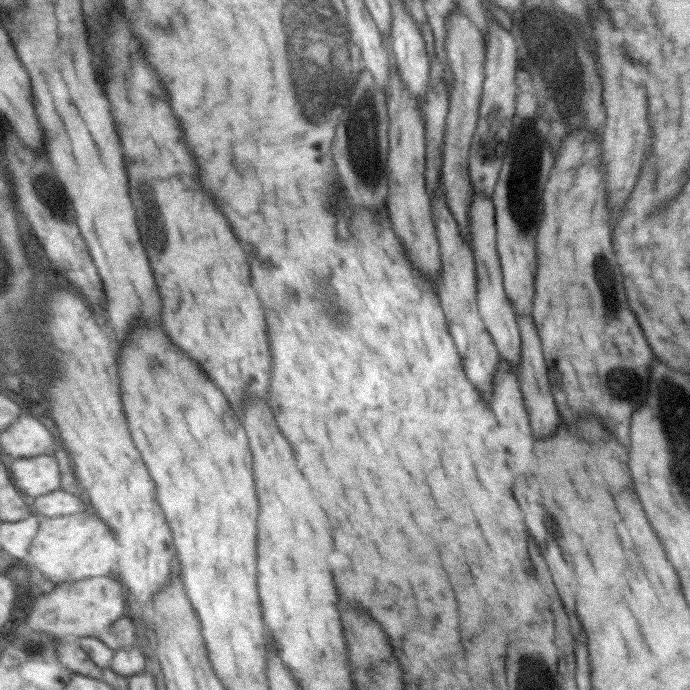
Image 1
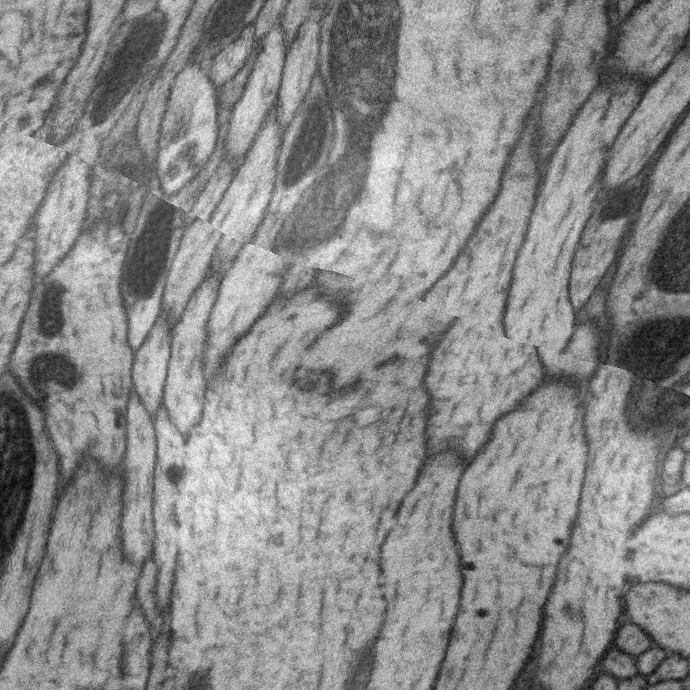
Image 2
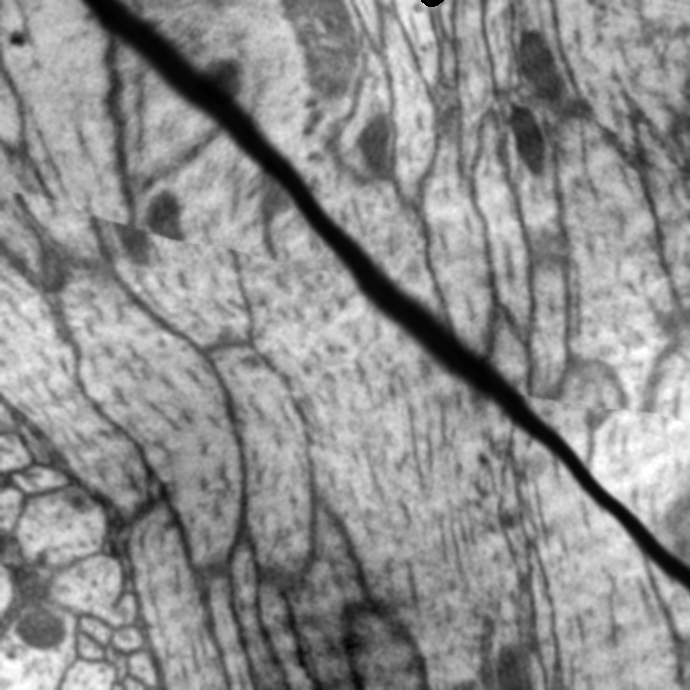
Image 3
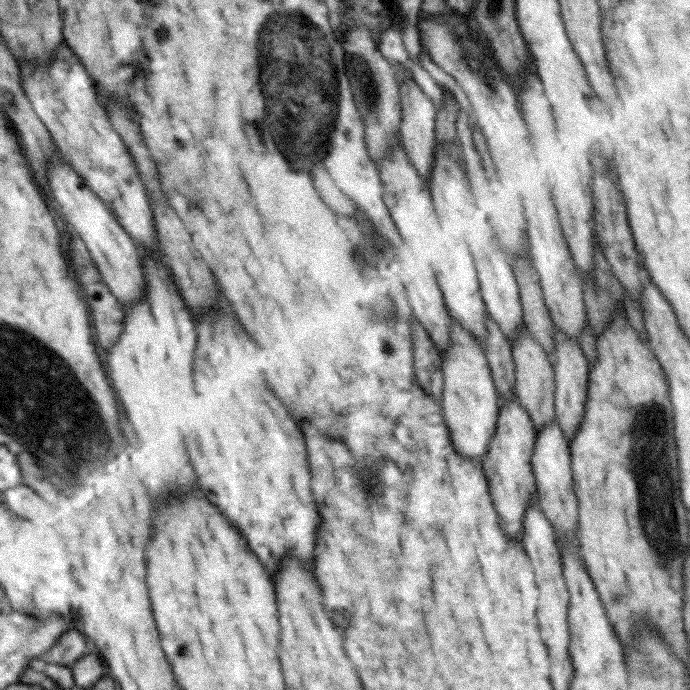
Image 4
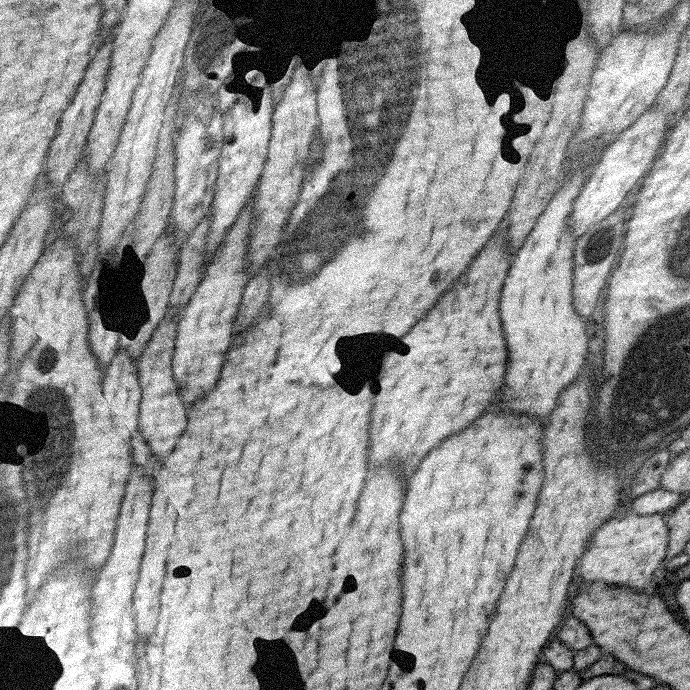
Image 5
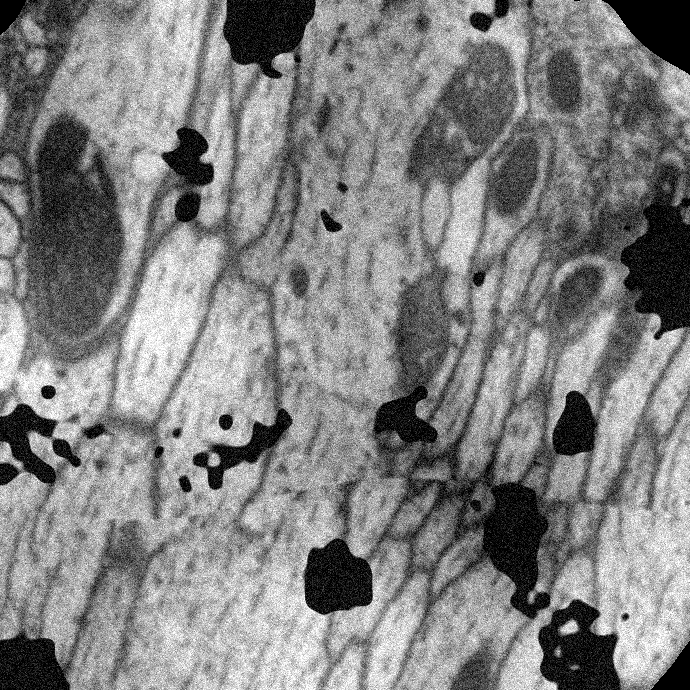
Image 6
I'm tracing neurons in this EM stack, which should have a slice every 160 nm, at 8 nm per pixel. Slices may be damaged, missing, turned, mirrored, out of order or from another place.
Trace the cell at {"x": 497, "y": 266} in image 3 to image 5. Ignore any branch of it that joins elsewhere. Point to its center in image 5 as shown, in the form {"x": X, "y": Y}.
{"x": 123, "y": 391}

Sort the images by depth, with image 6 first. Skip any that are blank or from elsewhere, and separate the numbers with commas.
6, 4, 5, 2, 1, 3

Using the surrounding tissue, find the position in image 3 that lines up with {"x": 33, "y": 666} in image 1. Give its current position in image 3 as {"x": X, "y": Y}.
{"x": 31, "y": 652}

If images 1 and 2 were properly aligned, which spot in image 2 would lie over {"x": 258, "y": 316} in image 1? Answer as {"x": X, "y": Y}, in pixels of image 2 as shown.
{"x": 454, "y": 337}

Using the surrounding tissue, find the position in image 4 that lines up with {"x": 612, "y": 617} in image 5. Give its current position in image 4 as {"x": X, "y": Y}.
{"x": 40, "y": 631}

